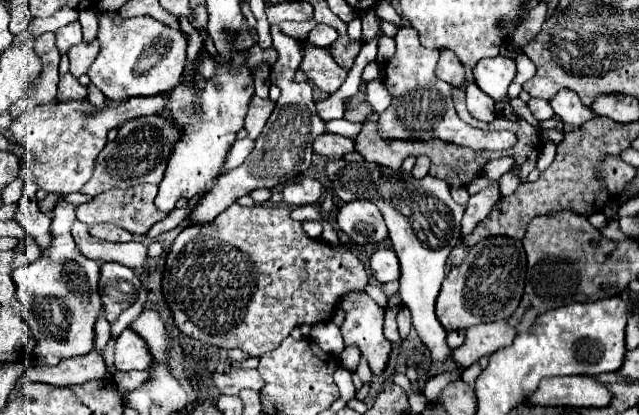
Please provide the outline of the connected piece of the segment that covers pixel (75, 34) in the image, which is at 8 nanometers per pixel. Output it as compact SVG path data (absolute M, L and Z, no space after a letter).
M73 21L61 29L55 31L57 35L57 47L59 47L59 53L61 55L67 55L69 47L73 47L75 43L81 43L83 41L83 35L81 35L81 25L79 21Z

